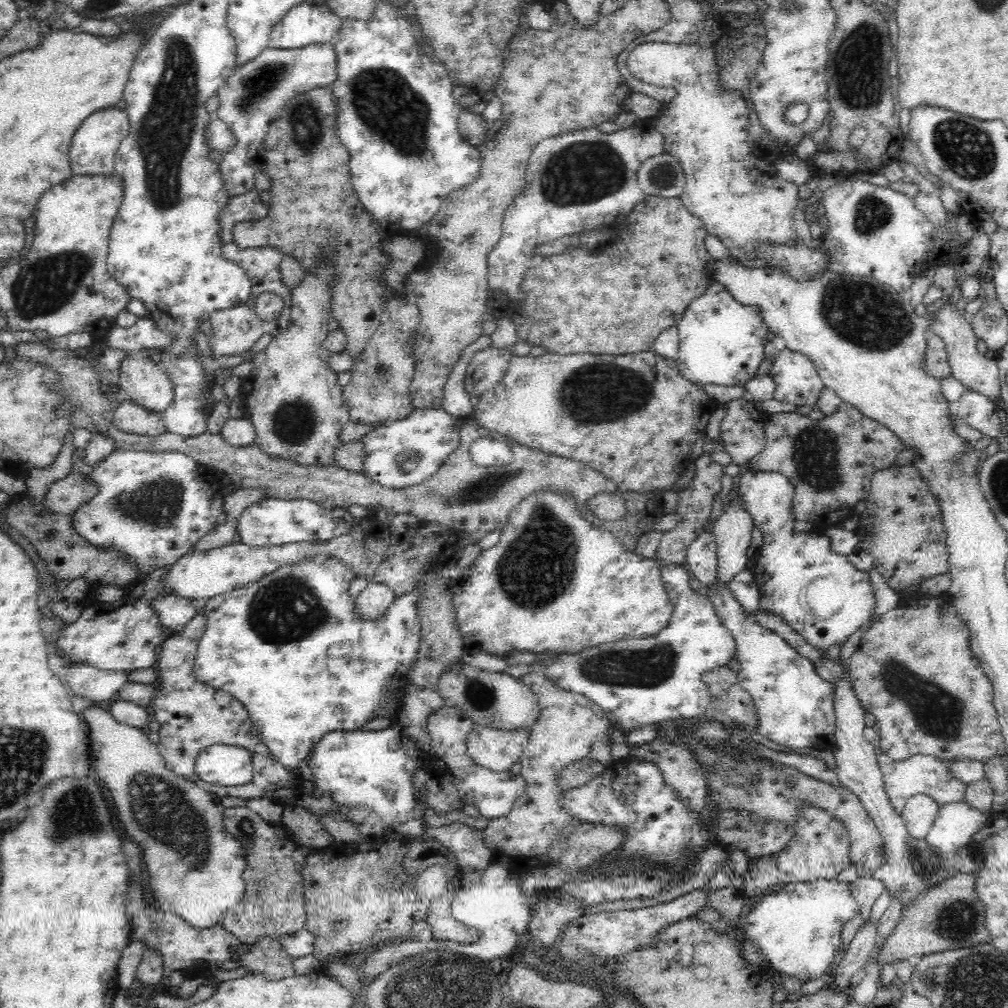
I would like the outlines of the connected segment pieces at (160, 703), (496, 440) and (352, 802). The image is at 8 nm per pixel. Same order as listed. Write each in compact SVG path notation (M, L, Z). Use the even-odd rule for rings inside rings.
M202 606L196 614L184 624L180 632L168 632L166 640L160 646L156 671L162 676L162 688L156 692L153 706L155 720L160 723L160 743L158 753L165 760L165 766L179 776L185 776L194 784L216 794L224 796L240 796L240 798L269 798L275 799L273 794L278 788L290 788L294 784L294 775L273 757L271 751L264 744L259 730L250 721L250 714L246 707L228 692L217 692L208 685L201 685L197 676L193 674L194 660L198 650L199 640L206 630L207 619ZM216 744L240 746L250 752L253 764L253 777L246 786L216 786L199 779L195 771L195 760L202 749Z
M495 435L477 438L471 444L468 453L476 465L486 467L502 466L513 459L508 441Z
M395 722L382 730L336 730L326 733L309 758L314 786L321 796L328 795L338 804L354 810L362 807L377 814L383 823L396 826L416 817L411 776L418 764L417 746Z

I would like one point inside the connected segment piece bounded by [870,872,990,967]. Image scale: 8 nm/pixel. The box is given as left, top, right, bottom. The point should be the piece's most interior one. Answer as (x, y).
(950, 916)

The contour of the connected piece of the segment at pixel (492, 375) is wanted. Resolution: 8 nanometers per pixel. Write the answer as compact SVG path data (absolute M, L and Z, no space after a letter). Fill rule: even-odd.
M489 347L475 352L465 372L465 389L470 397L479 397L494 388L508 370L512 354L509 350Z

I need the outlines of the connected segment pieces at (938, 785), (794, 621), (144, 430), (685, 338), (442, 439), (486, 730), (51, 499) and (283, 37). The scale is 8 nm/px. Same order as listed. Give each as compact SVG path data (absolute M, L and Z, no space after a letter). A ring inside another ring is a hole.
M865 728L864 736L877 755L879 770L885 782L885 791L896 813L902 813L908 799L919 794L931 796L940 806L965 800L967 785L954 778L947 768L946 761L929 755L915 755L904 761L894 761L882 751L878 728Z
M747 468L744 469L740 476L735 480L735 489L731 492L731 497L735 495L736 501L744 507L744 511L748 511L748 514L752 517L753 524L758 526L764 534L764 546L760 548L760 552L756 552L755 555L755 565L752 567L752 573L755 576L756 582L758 583L760 598L758 600L759 609L767 612L768 614L778 617L788 625L792 627L798 635L804 637L806 641L810 644L818 645L820 649L830 648L830 646L839 645L842 646L846 639L850 638L851 633L854 633L858 628L872 624L870 621L875 617L875 604L876 597L871 585L871 580L869 579L868 571L861 571L855 567L851 562L847 560L846 556L841 554L834 554L834 551L830 550L830 541L823 535L818 536L815 534L794 534L792 532L792 526L794 526L794 517L792 516L792 511L790 511L790 506L792 506L792 496L794 496L794 486L791 484L786 477L780 472L762 472L762 471L750 471Z
M129 398L114 411L113 423L127 434L155 437L167 431L162 412L147 410Z
M711 283L705 293L694 298L677 324L679 352L675 363L678 372L690 383L704 388L707 384L716 386L742 386L756 375L764 360L764 347L767 344L768 327L762 321L760 309L756 305L743 305L734 299L732 293L722 284Z
M413 409L408 416L400 418L380 427L372 429L361 438L363 444L363 470L365 476L372 482L386 488L405 488L422 483L430 479L441 466L446 458L460 444L461 419L453 417L449 412L442 409Z
M474 724L467 736L467 752L478 765L502 772L518 762L529 741L529 731L513 731Z
M69 474L55 481L43 499L53 514L70 514L98 494L98 484L91 484L85 476Z
M304 3L293 6L271 29L269 46L299 49L306 45L331 43L342 23L343 19L326 4Z

